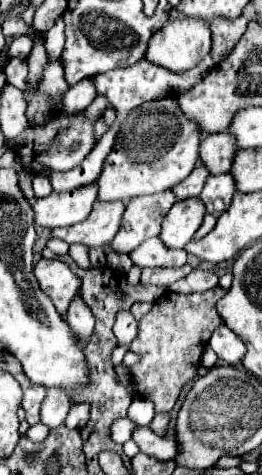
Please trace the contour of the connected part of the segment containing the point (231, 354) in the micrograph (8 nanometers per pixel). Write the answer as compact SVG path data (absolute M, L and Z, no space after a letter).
M224 324L212 334L208 346L218 354L218 358L230 366L236 366L242 362L242 356L246 354L246 346L242 344L242 338L226 328Z

